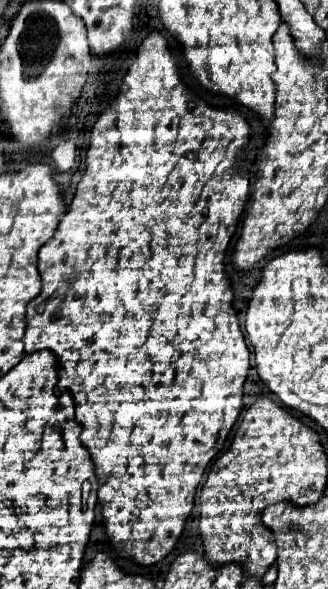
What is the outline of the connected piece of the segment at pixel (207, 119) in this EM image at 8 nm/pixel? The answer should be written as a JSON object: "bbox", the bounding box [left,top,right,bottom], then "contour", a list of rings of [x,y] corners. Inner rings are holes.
{"bbox":[24,29,250,565],"contour":[[[152,29],[140,47],[134,51],[132,65],[120,85],[120,93],[98,115],[90,131],[90,147],[86,153],[86,171],[76,187],[76,195],[64,219],[60,221],[54,237],[38,253],[38,271],[42,277],[42,291],[28,303],[24,351],[34,353],[50,349],[60,363],[62,389],[68,389],[76,403],[76,419],[84,427],[80,441],[94,459],[98,477],[98,501],[102,505],[102,521],[108,539],[116,551],[132,557],[140,565],[162,561],[176,545],[186,517],[192,513],[196,487],[202,479],[206,465],[224,447],[224,441],[234,427],[242,409],[242,387],[250,367],[250,351],[238,325],[232,307],[232,283],[224,271],[226,249],[236,233],[238,219],[250,197],[248,161],[244,149],[250,141],[250,125],[238,109],[220,109],[208,105],[202,97],[190,91],[180,75],[178,59],[160,29]]]}

